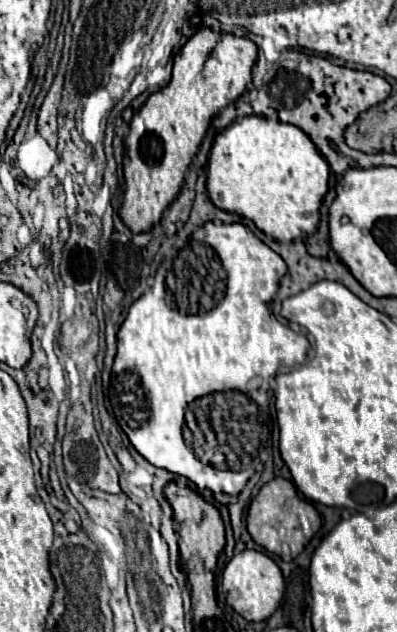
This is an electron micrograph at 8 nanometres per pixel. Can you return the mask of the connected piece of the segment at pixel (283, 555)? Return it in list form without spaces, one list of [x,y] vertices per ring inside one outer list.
[[[273,478],[259,490],[259,494],[251,500],[249,510],[247,510],[247,532],[251,534],[251,538],[259,546],[277,554],[285,562],[291,562],[303,550],[305,538],[303,538],[301,528],[303,528],[303,522],[311,522],[311,516],[307,516],[307,514],[299,514],[299,518],[297,518],[297,514],[293,510],[295,500],[297,500],[295,486],[289,480]]]

